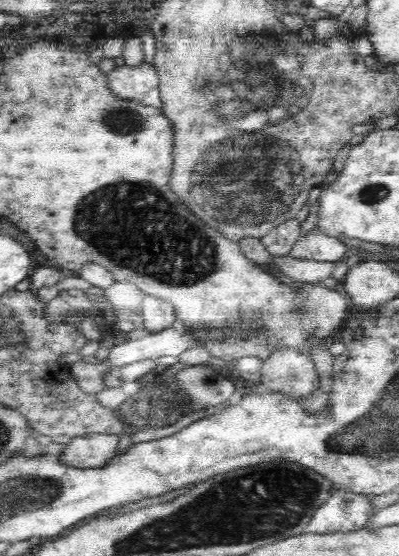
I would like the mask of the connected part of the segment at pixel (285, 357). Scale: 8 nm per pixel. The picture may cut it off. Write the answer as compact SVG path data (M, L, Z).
M277 347L263 360L261 383L269 390L307 397L319 387L320 378L309 353L297 347Z

